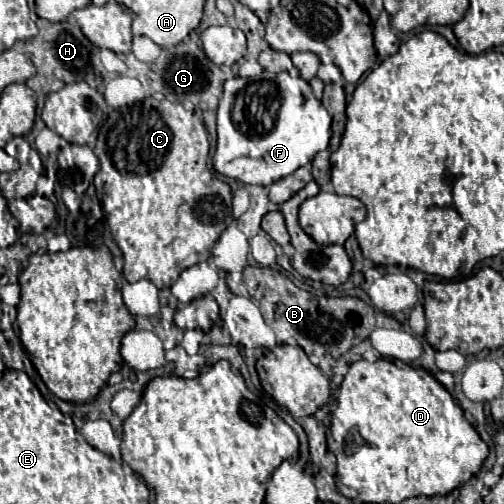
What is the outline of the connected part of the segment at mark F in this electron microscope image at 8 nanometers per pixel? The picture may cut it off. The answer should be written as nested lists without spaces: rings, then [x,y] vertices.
[[[268,73],[268,79],[274,79],[274,95],[278,95],[280,103],[274,125],[268,133],[258,131],[258,121],[254,115],[258,85],[242,77],[232,77],[224,83],[224,93],[217,108],[216,153],[212,157],[218,173],[242,183],[264,187],[294,173],[298,167],[308,165],[316,153],[328,147],[332,134],[332,117],[324,105],[316,101],[308,83],[304,83],[300,77],[292,79],[288,73]]]

